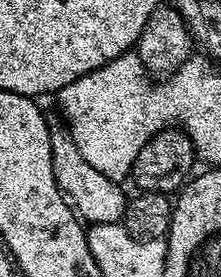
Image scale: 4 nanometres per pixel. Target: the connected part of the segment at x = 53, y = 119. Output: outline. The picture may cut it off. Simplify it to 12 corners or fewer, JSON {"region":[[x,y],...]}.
{"region":[[59,115],[47,122],[54,178],[89,225],[123,221],[126,195],[94,170]]}

